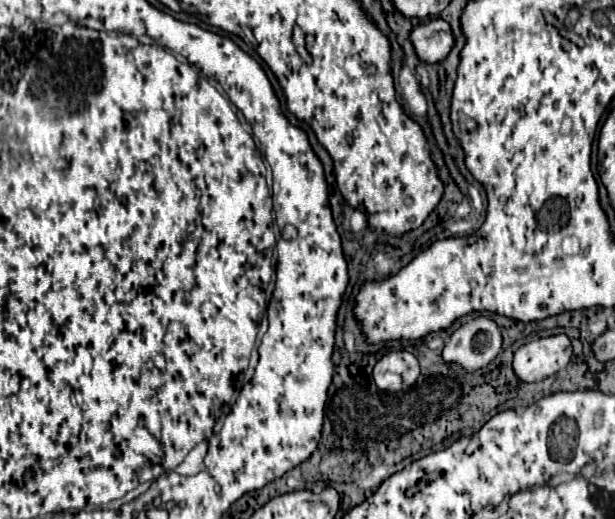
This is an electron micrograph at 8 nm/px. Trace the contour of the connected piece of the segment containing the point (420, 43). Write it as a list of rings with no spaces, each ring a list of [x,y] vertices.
[[[438,18],[438,20],[430,20],[414,26],[410,32],[410,42],[414,46],[418,60],[436,64],[448,56],[454,44],[454,36],[450,32],[448,22]]]

